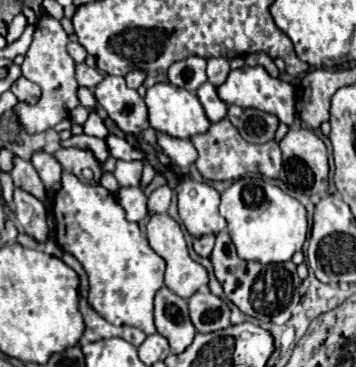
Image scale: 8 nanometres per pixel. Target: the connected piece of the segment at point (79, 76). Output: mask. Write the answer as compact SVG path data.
M82 62L82 64L76 64L76 82L78 82L80 86L86 86L86 88L92 90L102 78L104 78L104 76L100 74L98 68L90 68L90 66L86 66L84 62Z

